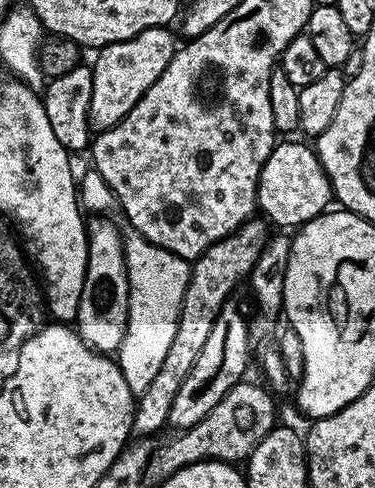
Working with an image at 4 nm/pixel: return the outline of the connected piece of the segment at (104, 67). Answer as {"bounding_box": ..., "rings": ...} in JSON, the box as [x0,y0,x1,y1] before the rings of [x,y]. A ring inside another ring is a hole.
{"bounding_box":[88,26,178,133],"rings":[[[168,26],[147,28],[134,38],[106,44],[99,49],[97,56],[100,57],[97,58],[96,64],[91,65],[92,89],[88,119],[88,123],[97,133],[104,132],[118,122],[122,122],[122,118],[126,118],[126,114],[134,110],[138,98],[142,98],[142,94],[146,94],[146,90],[150,90],[154,82],[158,82],[162,70],[166,70],[178,47],[178,41],[172,37],[172,30]]]}

